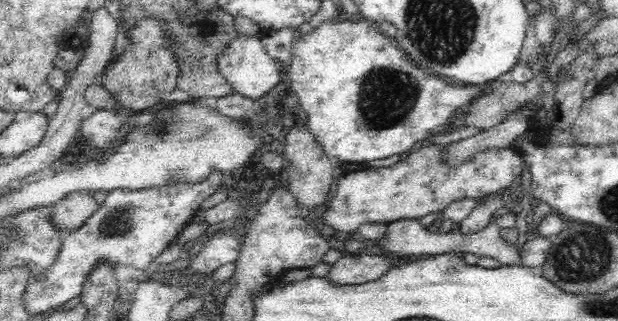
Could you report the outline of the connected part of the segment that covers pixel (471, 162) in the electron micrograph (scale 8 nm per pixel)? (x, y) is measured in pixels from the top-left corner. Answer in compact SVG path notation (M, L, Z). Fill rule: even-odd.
M454 142L447 145L440 144L428 144L426 146L422 146L417 149L414 153L409 153L408 156L402 158L400 162L397 162L395 165L389 167L368 167L368 168L358 168L356 170L352 170L348 173L343 172L341 176L338 178L338 192L336 192L336 196L332 199L330 206L324 211L323 219L324 222L330 225L332 229L341 234L343 237L350 235L352 231L356 231L357 227L364 222L374 222L374 223L392 223L401 219L416 219L419 220L422 217L430 214L430 212L442 212L444 209L448 208L452 202L456 202L458 200L462 200L464 198L472 198L472 199L480 199L485 195L490 195L492 193L506 193L510 191L513 186L519 181L520 176L522 174L522 161L519 158L518 154L512 154L509 152L502 152L498 147L488 147L488 148L478 148L474 149L473 152L468 154L468 156L464 156L460 161L455 160L455 157L452 159L451 156L451 146Z

